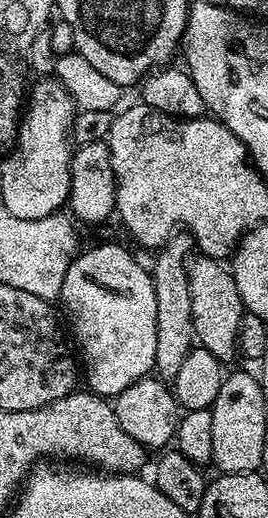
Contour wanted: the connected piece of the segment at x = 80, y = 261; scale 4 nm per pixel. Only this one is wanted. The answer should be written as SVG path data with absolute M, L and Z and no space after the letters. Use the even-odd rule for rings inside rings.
M104 242L101 246L92 246L86 250L77 253L70 264L66 280L62 280L59 301L64 302L64 310L68 313L68 322L72 325L71 337L80 341L78 358L82 363L83 377L84 374L88 377L87 389L101 398L112 400L142 377L140 358L145 358L148 364L155 360L154 284L151 273L142 270L131 249L127 250L116 242Z

